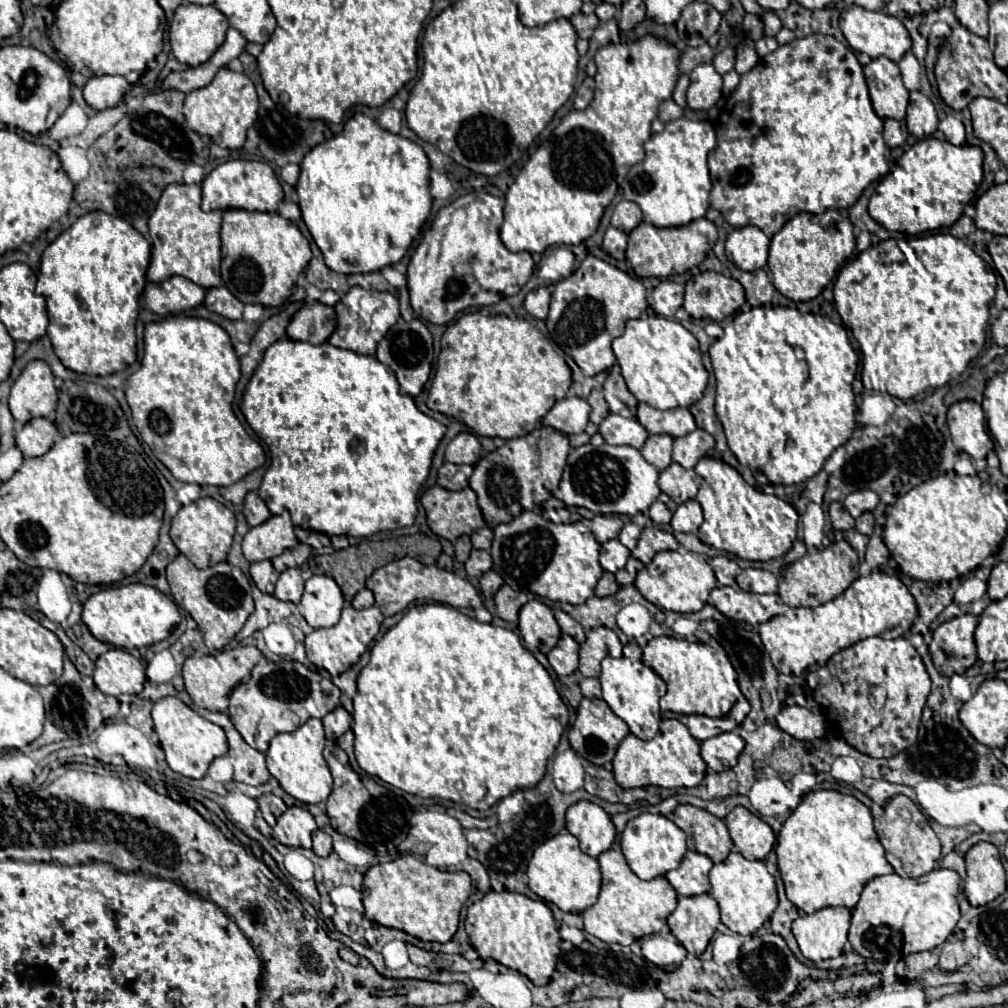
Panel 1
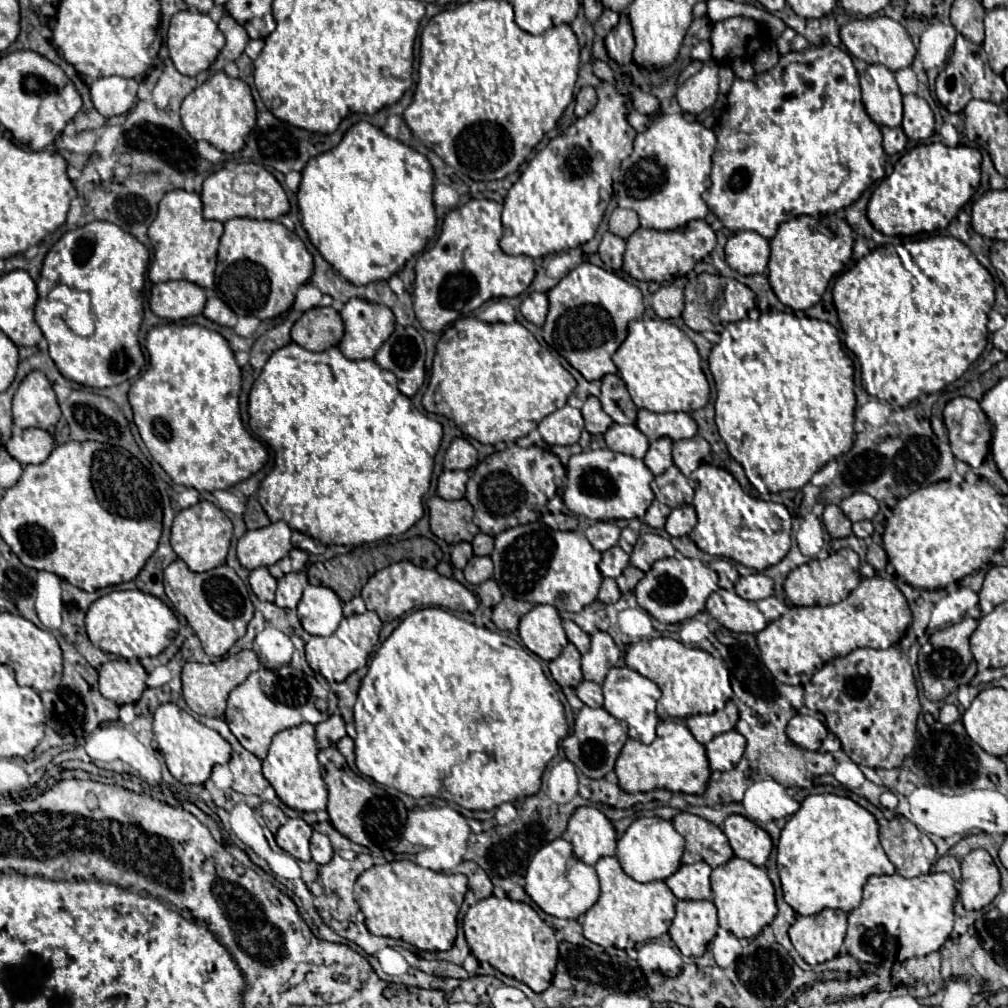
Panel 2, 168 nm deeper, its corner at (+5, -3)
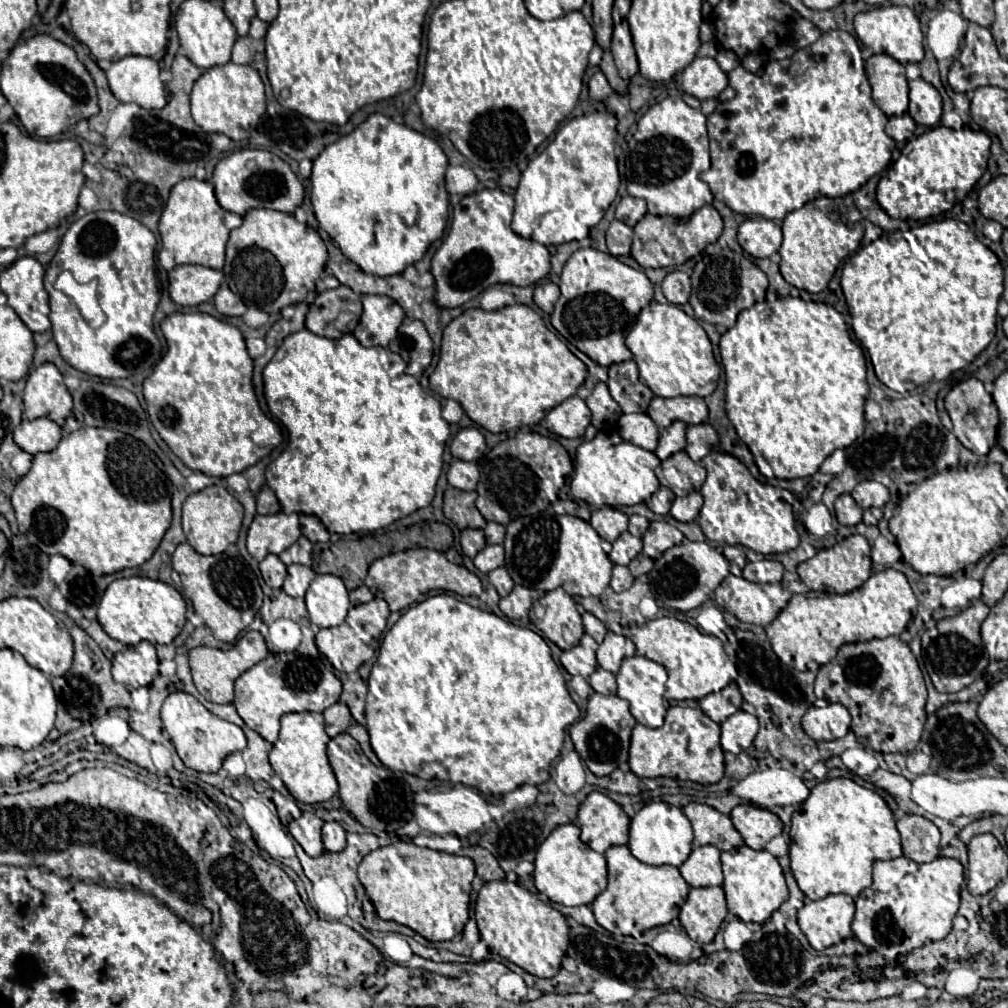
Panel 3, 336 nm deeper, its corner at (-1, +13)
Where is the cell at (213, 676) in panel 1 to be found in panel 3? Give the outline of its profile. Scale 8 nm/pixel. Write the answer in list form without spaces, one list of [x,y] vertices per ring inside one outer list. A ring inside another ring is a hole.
[[[245,632],[245,636],[239,642],[235,642],[228,650],[207,648],[207,646],[193,648],[189,652],[189,666],[191,666],[191,674],[193,674],[193,682],[195,682],[197,690],[209,702],[229,704],[233,700],[233,680],[267,656],[269,656],[269,650],[265,646],[263,636],[259,632]],[[257,650],[259,650],[259,654],[257,654]]]

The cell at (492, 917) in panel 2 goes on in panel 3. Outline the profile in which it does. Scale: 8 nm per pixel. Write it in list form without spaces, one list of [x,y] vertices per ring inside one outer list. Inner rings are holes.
[[[487,882],[479,890],[475,904],[475,920],[481,938],[499,956],[511,960],[537,978],[553,978],[561,968],[561,960],[569,946],[569,926],[565,916],[537,894],[515,882]]]

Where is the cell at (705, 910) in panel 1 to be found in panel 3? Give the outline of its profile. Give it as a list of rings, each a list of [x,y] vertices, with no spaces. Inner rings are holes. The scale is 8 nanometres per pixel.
[[[711,886],[689,890],[689,898],[681,908],[679,920],[691,940],[705,944],[713,942],[725,916],[727,916],[725,892],[721,886]]]

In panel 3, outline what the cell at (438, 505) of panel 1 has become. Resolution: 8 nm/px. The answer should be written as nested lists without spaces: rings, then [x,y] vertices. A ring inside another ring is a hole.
[[[447,488],[445,490],[445,506],[443,512],[445,516],[457,526],[457,528],[479,528],[483,530],[487,526],[485,518],[479,514],[475,506],[477,492],[463,492],[457,488]]]

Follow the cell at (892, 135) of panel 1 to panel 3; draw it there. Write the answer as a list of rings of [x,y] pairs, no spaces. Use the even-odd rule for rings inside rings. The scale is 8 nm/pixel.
[[[903,114],[903,116],[891,116],[885,132],[897,142],[905,142],[913,136],[915,128],[917,128],[917,124],[913,122],[913,118],[909,114]]]

